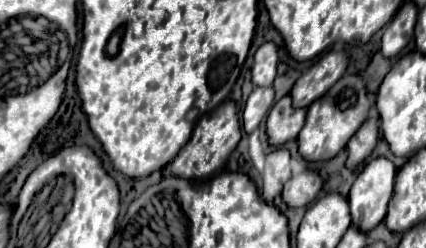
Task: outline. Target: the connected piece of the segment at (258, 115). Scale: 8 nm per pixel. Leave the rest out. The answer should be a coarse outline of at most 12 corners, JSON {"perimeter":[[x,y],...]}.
{"perimeter":[[253,89],[243,121],[253,133],[273,107],[273,89]]}

